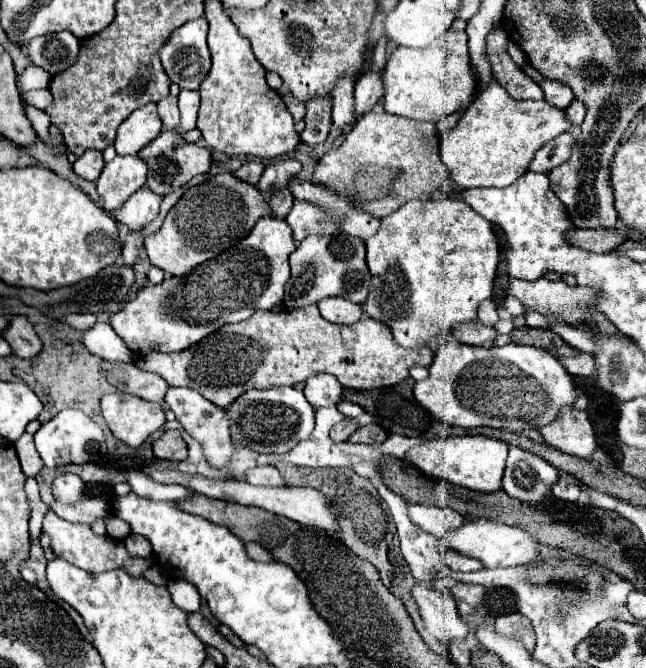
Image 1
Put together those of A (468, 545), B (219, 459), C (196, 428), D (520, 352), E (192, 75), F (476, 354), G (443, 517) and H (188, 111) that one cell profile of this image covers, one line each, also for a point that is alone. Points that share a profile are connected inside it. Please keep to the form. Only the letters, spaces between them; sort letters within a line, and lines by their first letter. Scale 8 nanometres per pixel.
A
B C
D F
E
G
H

